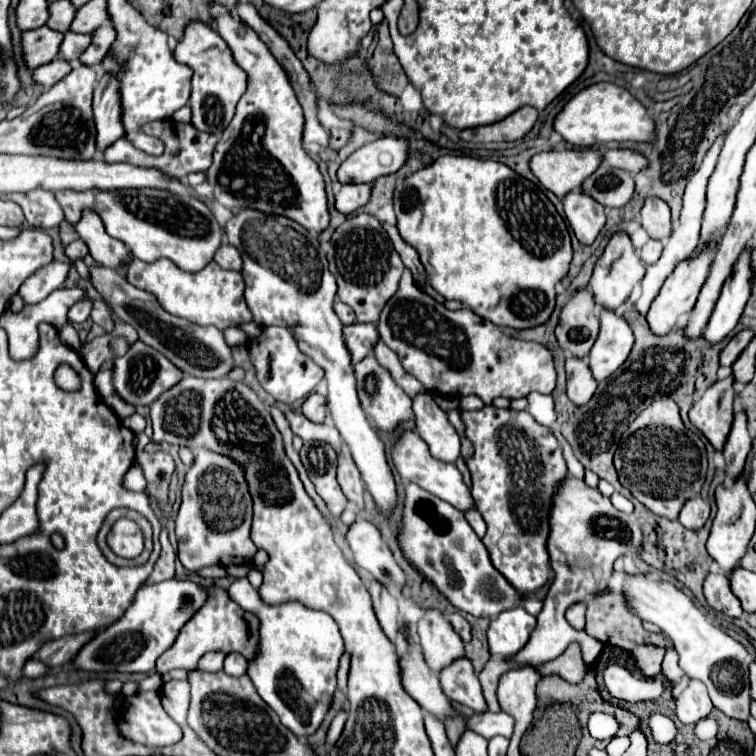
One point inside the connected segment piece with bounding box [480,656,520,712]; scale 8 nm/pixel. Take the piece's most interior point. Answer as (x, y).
(496, 666)

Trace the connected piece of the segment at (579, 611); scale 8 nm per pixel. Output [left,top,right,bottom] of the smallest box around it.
[566,602,586,630]

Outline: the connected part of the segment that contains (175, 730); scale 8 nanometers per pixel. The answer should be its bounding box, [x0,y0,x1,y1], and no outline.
[118,692,182,746]

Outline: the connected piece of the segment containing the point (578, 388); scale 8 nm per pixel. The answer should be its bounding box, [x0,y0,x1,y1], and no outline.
[566,358,596,406]

